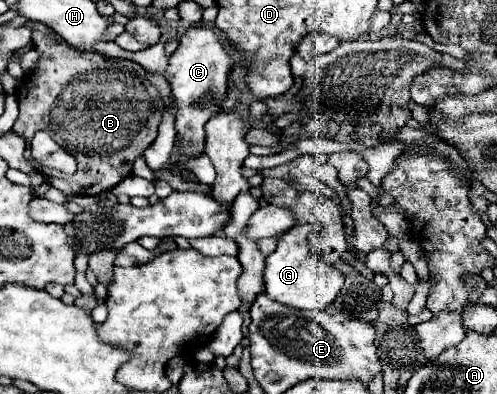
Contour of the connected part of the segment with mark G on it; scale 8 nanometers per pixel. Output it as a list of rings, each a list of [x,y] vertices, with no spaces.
[[[296,224],[278,238],[278,246],[266,258],[266,270],[264,270],[266,296],[270,296],[270,300],[298,310],[324,310],[338,296],[344,284],[344,276],[336,268],[312,256],[308,244],[308,236],[312,230],[314,228],[310,228],[308,224]]]

